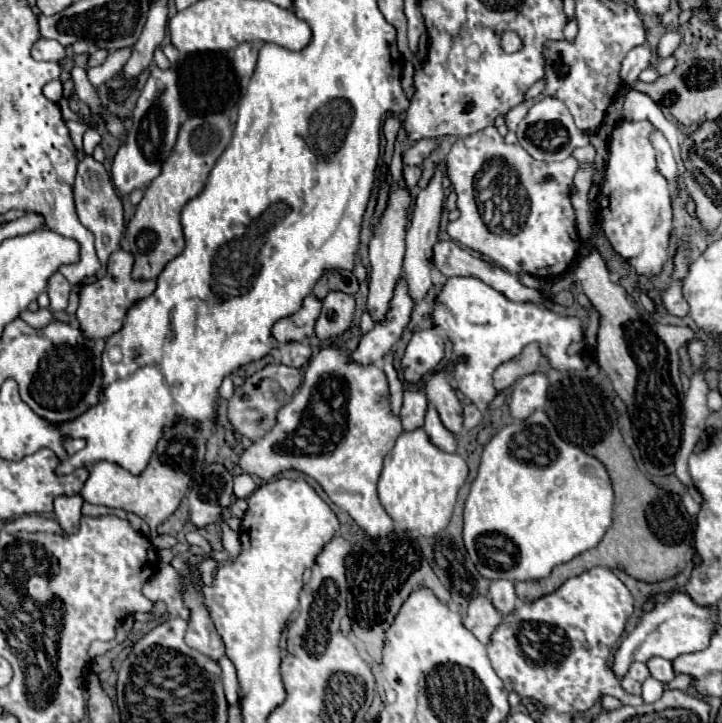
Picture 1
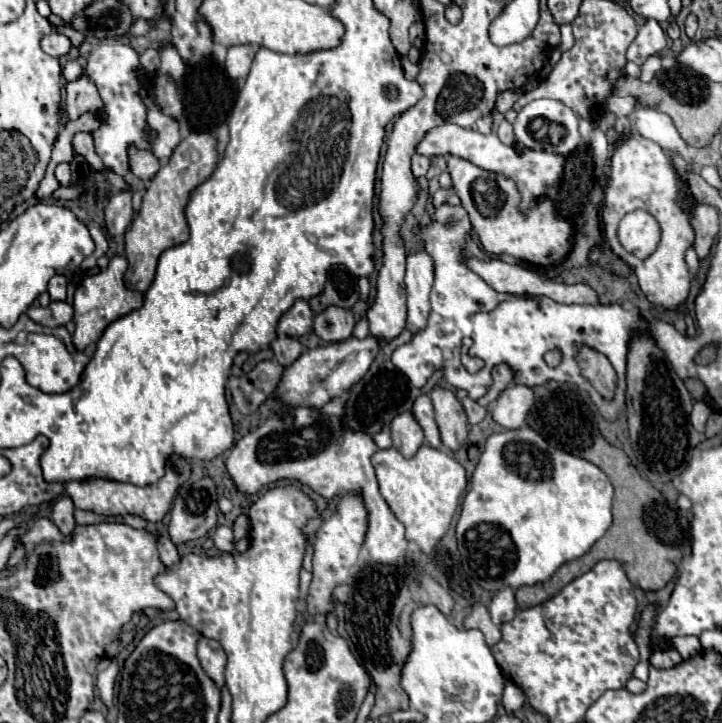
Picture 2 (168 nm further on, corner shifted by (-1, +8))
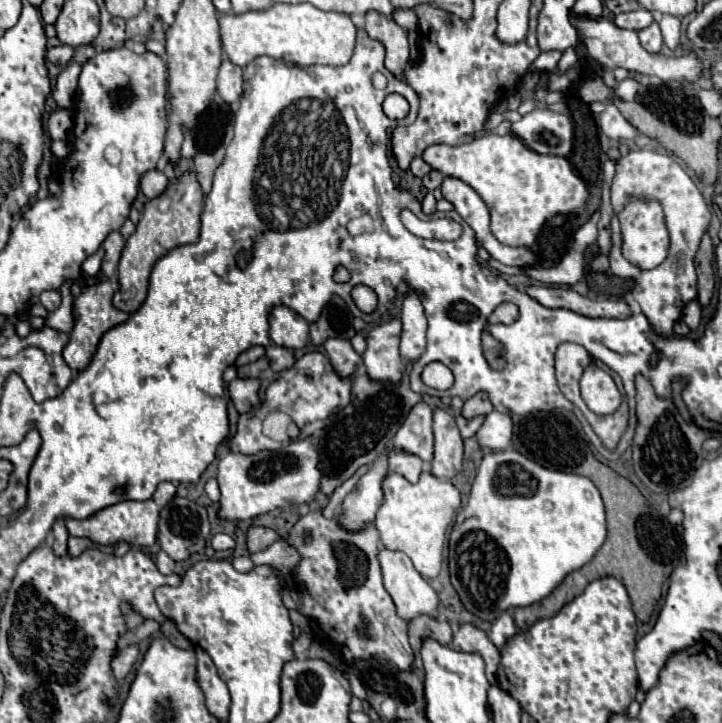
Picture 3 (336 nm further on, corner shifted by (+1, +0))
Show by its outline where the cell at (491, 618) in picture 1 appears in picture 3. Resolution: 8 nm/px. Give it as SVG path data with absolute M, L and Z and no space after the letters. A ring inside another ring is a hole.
M464 623L460 627L460 631L454 635L452 639L452 647L460 649L460 651L476 651L482 655L484 663L486 663L486 675L490 683L496 683L496 665L500 661L500 651L498 647L490 641L488 633L478 629L472 623Z

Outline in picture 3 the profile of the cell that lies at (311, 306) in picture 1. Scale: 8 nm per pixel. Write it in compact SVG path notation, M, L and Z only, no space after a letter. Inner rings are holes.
M274 307L270 313L270 337L286 349L302 349L308 343L308 321L288 307Z

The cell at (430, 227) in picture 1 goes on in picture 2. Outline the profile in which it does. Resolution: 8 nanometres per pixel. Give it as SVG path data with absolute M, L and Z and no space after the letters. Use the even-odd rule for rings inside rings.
M418 251L406 261L406 291L408 291L408 321L406 327L418 333L428 323L430 289L434 281L432 259L426 251Z

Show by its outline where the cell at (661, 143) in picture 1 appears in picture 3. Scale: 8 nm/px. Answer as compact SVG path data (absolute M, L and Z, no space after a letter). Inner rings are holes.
M608 105L604 113L600 113L600 127L602 127L602 133L608 135L610 139L634 139L638 133L638 129L626 121L622 117L622 113L616 109L616 105Z

